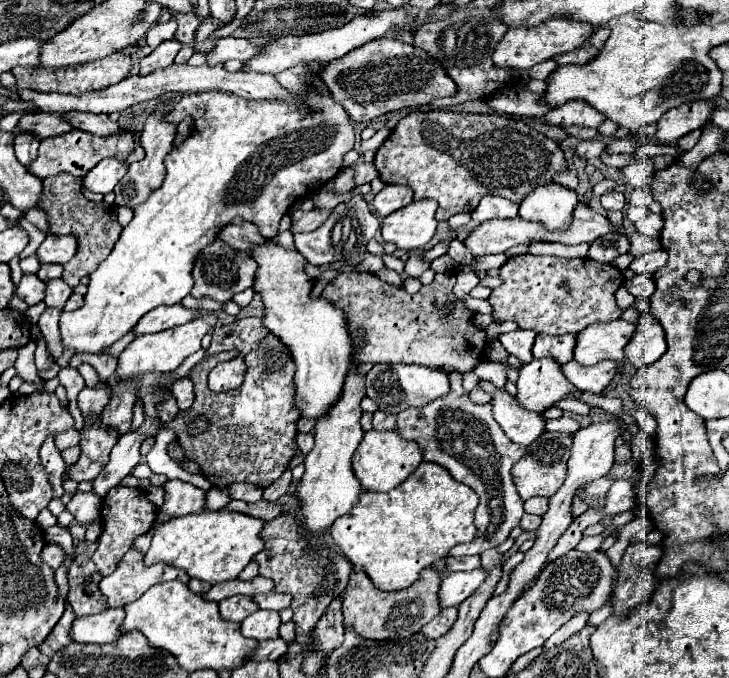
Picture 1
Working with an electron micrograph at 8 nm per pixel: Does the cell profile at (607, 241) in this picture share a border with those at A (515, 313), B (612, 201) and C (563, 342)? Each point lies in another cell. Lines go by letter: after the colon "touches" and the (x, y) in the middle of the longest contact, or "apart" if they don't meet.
A: touches (598, 261)
B: apart
C: apart

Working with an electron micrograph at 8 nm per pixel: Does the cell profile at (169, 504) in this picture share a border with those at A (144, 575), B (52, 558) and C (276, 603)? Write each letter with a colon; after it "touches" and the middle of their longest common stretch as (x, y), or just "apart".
A: apart
B: apart
C: apart

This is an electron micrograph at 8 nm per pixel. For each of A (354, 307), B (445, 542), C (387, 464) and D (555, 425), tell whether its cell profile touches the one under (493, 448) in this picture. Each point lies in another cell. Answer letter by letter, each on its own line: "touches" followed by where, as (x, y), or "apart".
A: touches (456, 371)
B: touches (471, 489)
C: touches (412, 440)
D: apart

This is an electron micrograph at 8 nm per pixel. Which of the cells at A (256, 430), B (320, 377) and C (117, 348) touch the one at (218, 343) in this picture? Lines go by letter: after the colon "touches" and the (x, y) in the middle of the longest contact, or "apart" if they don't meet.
A: touches (225, 351)
B: touches (263, 324)
C: apart

